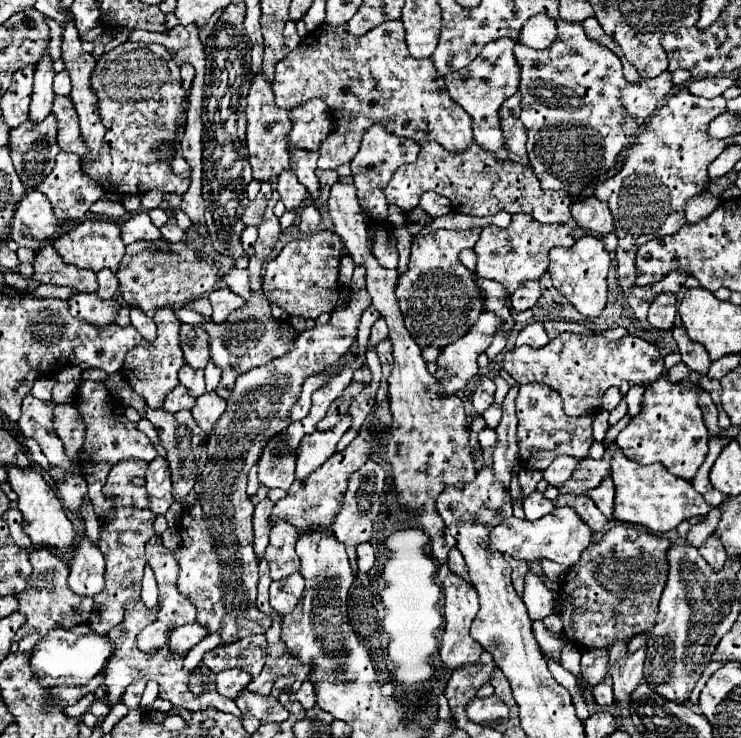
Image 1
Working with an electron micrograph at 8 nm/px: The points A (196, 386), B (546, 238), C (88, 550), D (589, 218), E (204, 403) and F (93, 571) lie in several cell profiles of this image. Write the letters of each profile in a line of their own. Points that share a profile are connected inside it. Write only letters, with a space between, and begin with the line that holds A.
A
B
C F
D
E

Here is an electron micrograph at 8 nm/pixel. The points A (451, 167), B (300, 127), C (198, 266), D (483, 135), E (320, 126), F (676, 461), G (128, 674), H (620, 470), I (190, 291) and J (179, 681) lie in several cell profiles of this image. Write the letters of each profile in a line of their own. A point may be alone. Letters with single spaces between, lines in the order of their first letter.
A
B E
C I
D
F
G J
H

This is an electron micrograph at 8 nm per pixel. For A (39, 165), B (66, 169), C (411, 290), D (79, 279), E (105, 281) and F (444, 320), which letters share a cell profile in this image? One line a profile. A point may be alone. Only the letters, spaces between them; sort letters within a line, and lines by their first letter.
A
B
C F
D
E

